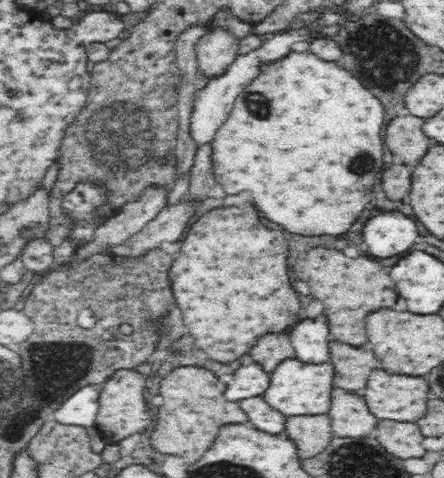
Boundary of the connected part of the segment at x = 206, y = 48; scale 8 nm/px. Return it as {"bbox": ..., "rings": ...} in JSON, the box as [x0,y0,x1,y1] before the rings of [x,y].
{"bbox":[196,30,239,78],"rings":[[[222,30],[208,32],[196,44],[196,70],[202,78],[224,76],[236,60],[239,41]]]}

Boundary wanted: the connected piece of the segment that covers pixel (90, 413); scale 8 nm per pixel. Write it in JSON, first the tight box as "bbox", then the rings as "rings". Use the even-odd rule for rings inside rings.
{"bbox":[52,382,106,455],"rings":[[[103,382],[81,386],[55,410],[52,416],[62,424],[86,429],[86,433],[90,436],[92,450],[99,455],[106,446],[100,438],[95,423],[100,410],[102,386]]]}

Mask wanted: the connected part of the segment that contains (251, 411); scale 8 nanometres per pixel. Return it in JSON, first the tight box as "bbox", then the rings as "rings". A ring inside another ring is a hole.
{"bbox":[239,398,287,435],"rings":[[[254,398],[254,400],[244,400],[239,403],[241,409],[246,412],[250,422],[258,429],[272,435],[280,435],[285,432],[287,417],[280,412],[270,408],[264,398]]]}

